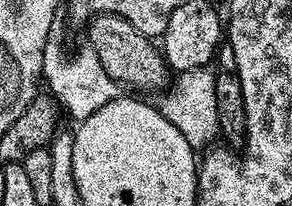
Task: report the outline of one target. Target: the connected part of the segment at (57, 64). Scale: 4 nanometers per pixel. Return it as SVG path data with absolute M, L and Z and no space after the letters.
M56 18L51 25L50 35L43 49L43 73L45 83L50 87L50 92L55 100L62 103L63 107L74 117L76 121L82 121L96 113L103 105L119 98L120 85L113 81L108 73L102 69L102 63L92 47L82 45L74 55L66 55L64 51L64 27L63 20Z

